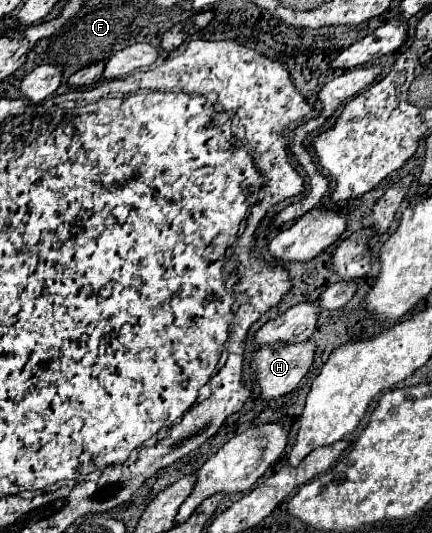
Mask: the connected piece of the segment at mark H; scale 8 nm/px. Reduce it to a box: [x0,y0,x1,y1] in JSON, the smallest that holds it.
[252,339,316,401]

